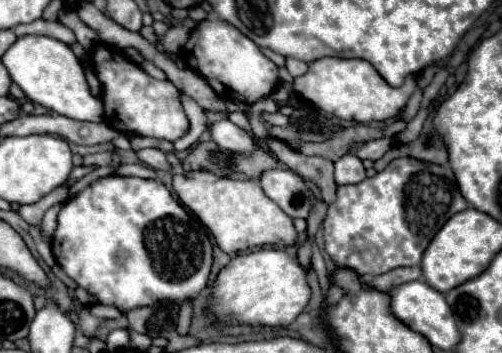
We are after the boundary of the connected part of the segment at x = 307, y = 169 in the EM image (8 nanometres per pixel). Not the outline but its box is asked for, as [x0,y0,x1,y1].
[267,137,337,205]

